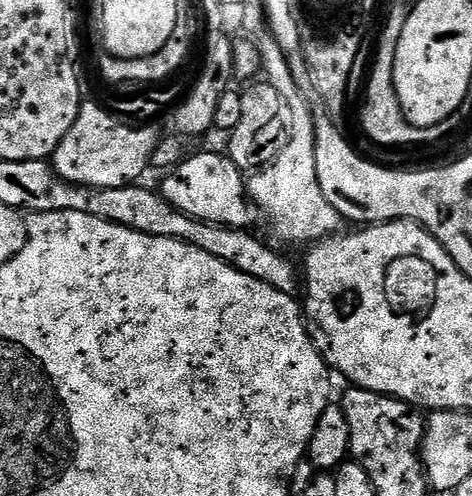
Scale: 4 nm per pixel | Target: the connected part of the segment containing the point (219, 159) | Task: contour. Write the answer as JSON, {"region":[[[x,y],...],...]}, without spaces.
{"region":[[[224,153],[196,154],[186,158],[174,170],[164,175],[165,183],[159,186],[161,197],[179,212],[195,220],[220,226],[248,227],[251,203],[247,197],[247,182],[242,170]]]}

